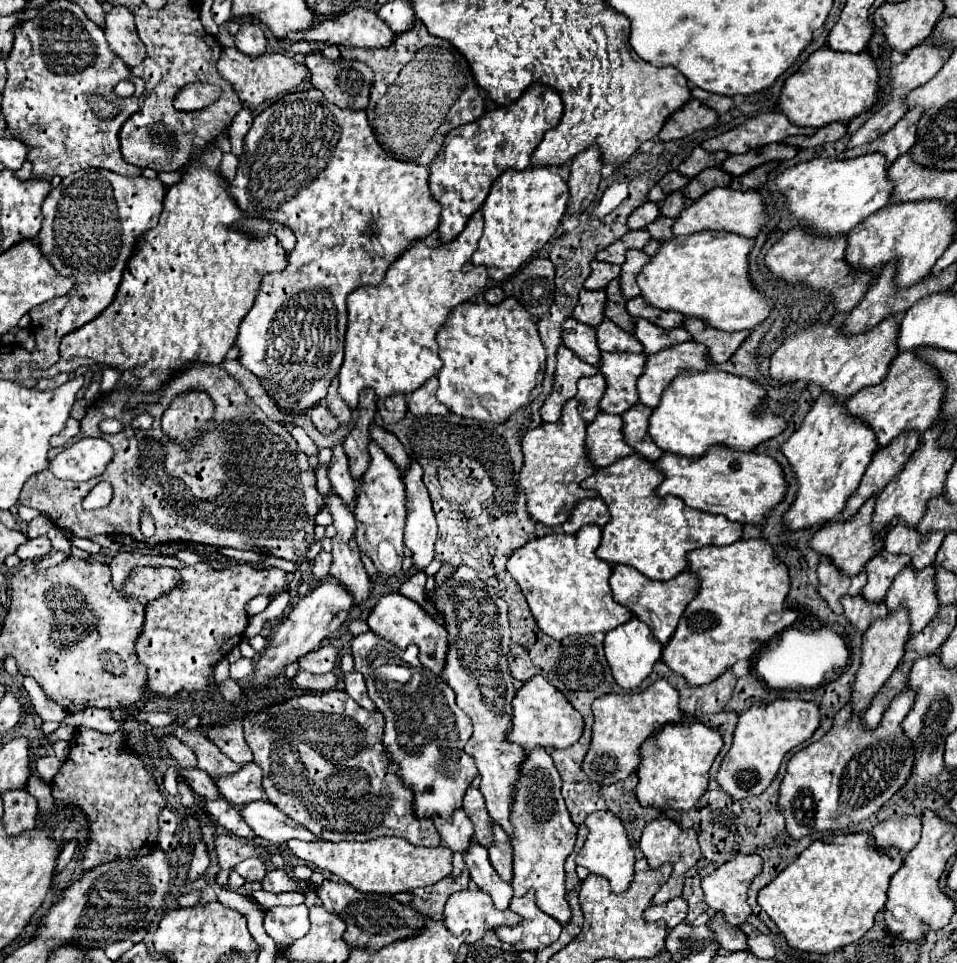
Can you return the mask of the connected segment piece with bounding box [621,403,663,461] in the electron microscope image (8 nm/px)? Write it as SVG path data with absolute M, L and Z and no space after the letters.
M643 403L633 405L629 413L621 415L623 421L625 421L623 435L625 435L625 441L637 453L641 453L643 457L647 457L651 461L657 461L663 455L663 451L649 437L649 417L651 417L651 413L653 413L653 409L643 405Z

